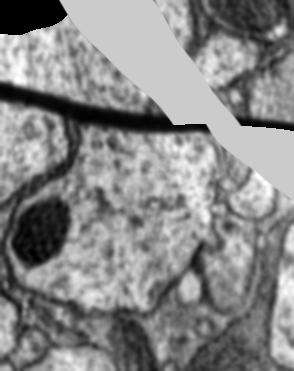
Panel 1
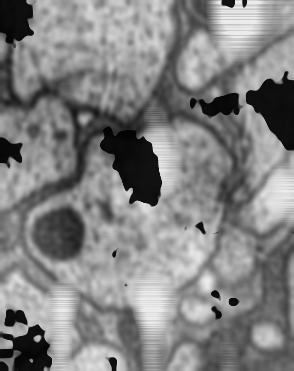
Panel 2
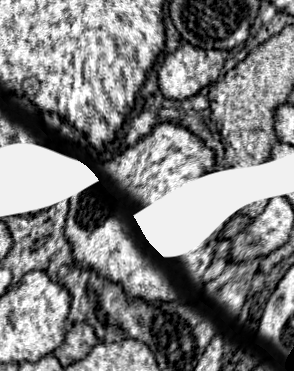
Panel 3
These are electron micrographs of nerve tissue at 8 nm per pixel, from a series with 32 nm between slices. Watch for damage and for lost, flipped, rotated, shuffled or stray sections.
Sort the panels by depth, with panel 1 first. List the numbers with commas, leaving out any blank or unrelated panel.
1, 3, 2

